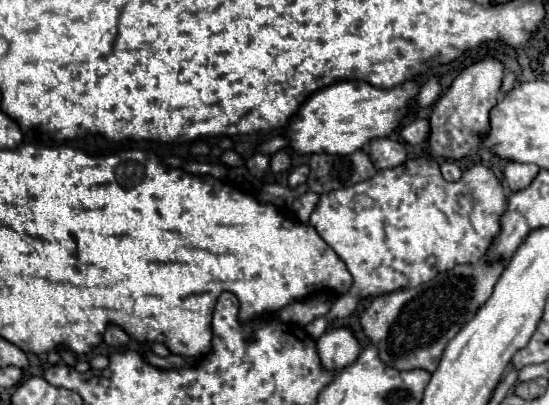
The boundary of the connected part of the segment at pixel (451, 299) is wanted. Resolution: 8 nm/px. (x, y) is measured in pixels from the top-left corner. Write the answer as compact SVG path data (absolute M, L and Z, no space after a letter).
M479 262L479 264L463 264L455 266L451 272L443 272L435 276L433 280L407 290L397 290L391 294L383 294L373 298L369 308L361 316L361 326L365 334L371 338L371 342L379 348L379 356L383 362L391 364L397 370L411 370L411 368L423 368L427 372L435 372L441 354L447 346L447 342L475 316L475 312L489 300L495 282L499 280L503 272L501 262Z

